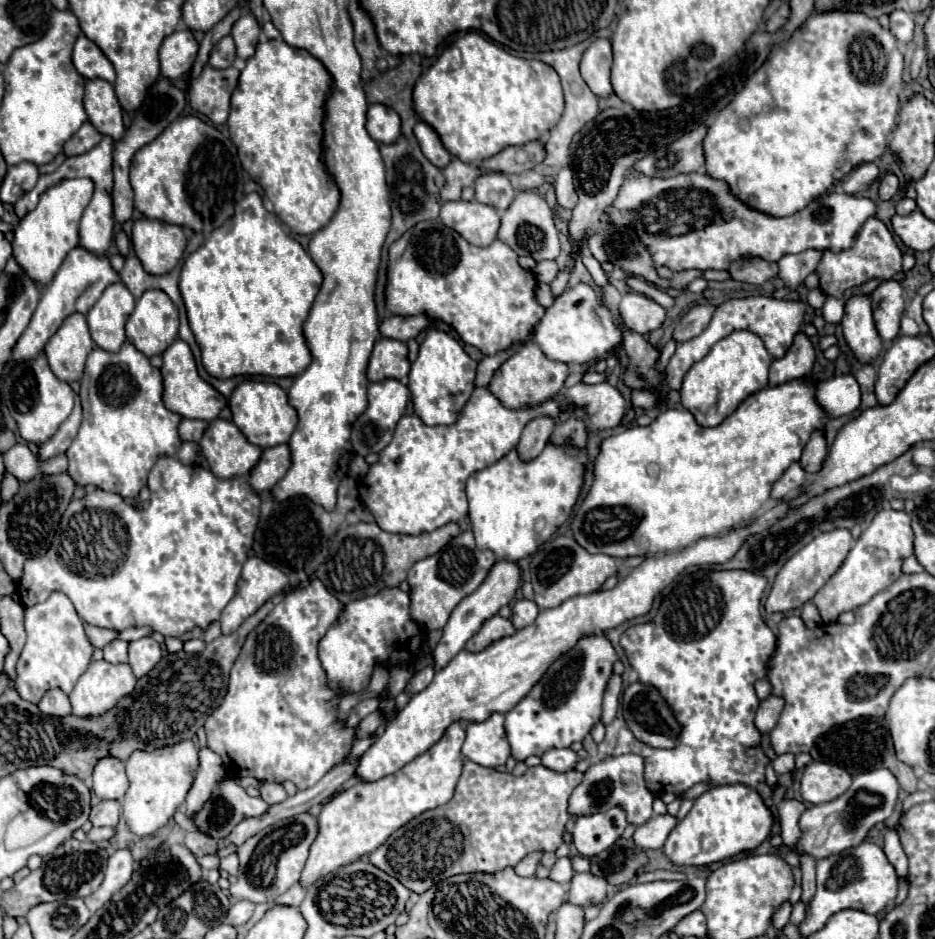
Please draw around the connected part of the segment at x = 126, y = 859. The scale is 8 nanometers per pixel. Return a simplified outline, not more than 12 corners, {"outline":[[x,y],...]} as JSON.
{"outline":[[128,849],[114,851],[98,891],[84,899],[94,913],[130,881],[134,861]]}

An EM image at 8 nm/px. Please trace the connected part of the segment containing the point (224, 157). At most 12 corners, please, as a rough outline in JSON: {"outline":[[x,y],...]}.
{"outline":[[172,121],[130,165],[134,207],[206,233],[246,173],[230,137]]}

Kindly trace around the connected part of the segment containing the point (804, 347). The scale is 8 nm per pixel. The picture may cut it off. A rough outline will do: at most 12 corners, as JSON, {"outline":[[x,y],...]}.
{"outline":[[798,333],[788,353],[770,365],[768,385],[804,379],[814,347]]}

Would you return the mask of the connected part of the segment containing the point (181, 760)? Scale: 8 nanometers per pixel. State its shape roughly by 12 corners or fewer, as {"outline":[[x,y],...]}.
{"outline":[[198,749],[136,751],[122,815],[152,835],[184,805]]}

